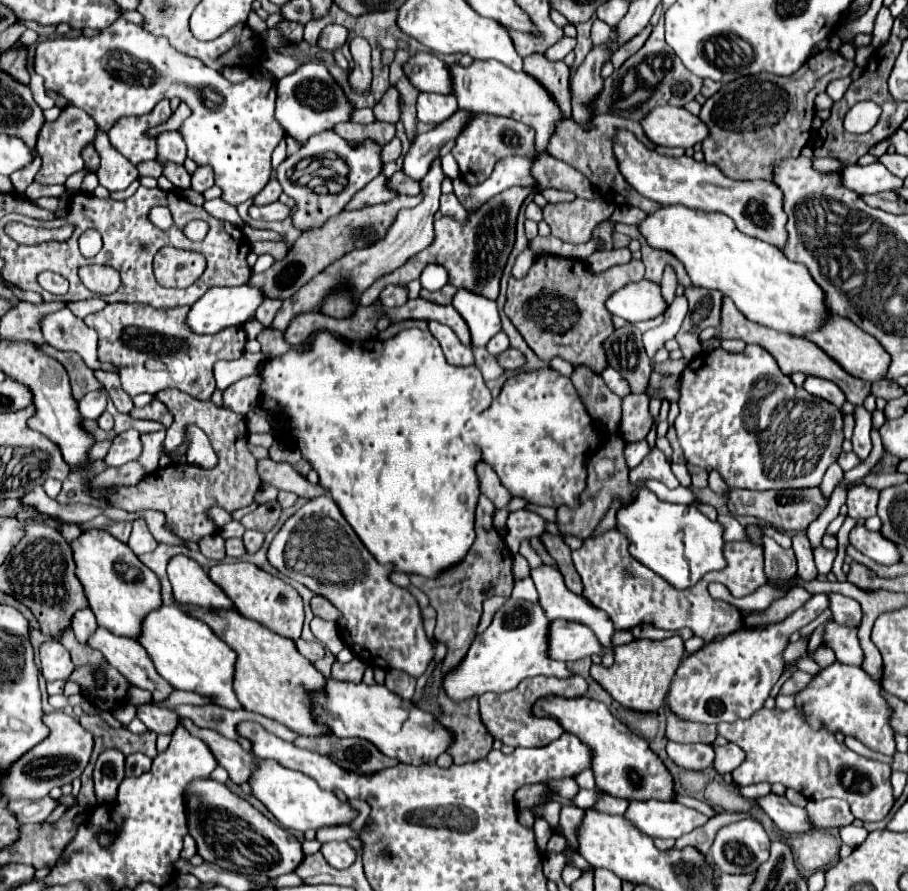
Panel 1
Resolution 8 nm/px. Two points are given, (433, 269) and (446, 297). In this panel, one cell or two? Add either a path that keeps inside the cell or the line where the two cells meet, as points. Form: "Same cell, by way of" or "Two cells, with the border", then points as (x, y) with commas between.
Two cells, with the border (422, 288), (431, 291), (436, 291), (440, 290), (441, 287), (444, 287), (447, 283), (449, 283)

